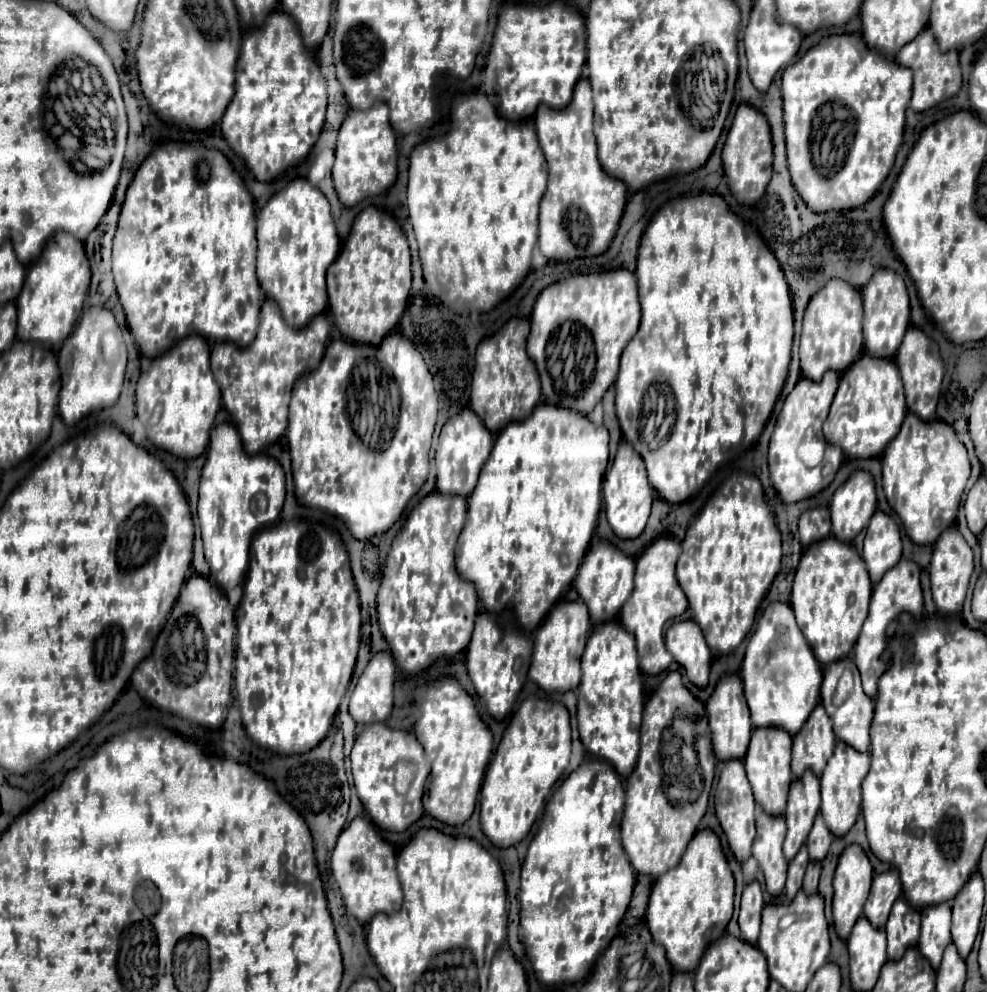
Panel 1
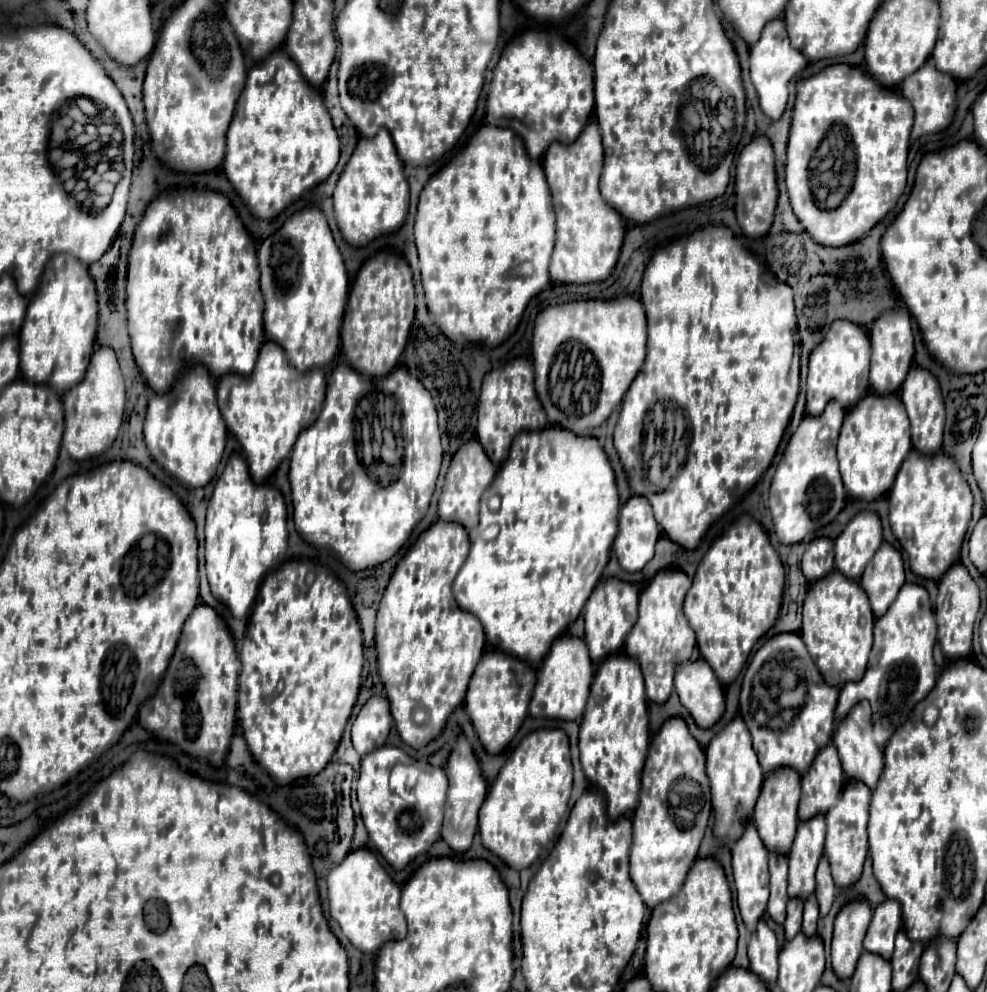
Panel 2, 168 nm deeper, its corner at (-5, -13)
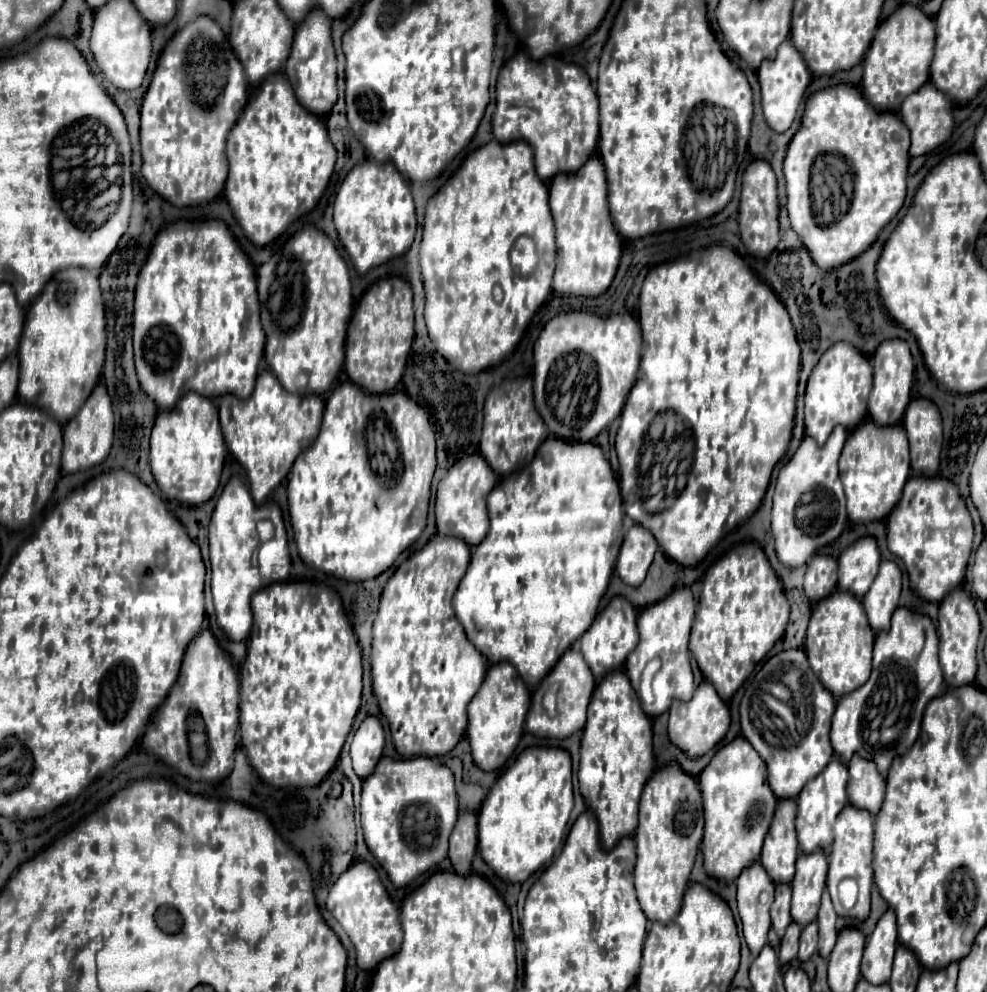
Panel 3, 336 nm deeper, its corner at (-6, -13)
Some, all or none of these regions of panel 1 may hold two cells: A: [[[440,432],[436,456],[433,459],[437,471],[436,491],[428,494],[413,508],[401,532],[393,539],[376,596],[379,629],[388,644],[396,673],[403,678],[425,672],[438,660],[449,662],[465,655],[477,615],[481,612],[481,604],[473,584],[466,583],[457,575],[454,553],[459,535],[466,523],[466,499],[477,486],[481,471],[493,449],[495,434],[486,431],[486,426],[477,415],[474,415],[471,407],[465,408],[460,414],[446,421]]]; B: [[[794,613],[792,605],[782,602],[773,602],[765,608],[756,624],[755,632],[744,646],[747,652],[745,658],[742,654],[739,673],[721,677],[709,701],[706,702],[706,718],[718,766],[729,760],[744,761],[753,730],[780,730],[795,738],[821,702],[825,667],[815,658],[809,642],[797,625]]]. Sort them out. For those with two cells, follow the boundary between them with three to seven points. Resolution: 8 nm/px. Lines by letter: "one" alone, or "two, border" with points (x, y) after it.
A: two, border (436, 491), (444, 495), (461, 495), (466, 498)
B: two, border (737, 674), (741, 680), (742, 693), (749, 711), (749, 724), (753, 729)

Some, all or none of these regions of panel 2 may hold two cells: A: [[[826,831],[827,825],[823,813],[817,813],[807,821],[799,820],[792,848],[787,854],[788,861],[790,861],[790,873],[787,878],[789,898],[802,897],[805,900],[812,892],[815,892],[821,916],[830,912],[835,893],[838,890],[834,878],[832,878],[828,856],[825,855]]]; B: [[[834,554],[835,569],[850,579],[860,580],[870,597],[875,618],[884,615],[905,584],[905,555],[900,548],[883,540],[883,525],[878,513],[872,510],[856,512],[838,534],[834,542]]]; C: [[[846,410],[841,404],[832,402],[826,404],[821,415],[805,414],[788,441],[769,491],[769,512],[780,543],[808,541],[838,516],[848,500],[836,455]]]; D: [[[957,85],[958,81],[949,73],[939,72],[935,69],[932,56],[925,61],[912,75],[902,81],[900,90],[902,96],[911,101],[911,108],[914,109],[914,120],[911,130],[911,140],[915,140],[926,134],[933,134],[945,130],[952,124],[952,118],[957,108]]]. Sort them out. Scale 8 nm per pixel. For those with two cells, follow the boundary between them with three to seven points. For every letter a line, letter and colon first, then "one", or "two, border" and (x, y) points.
A: two, border (824, 854), (818, 859), (814, 874), (815, 891)
B: two, border (883, 540), (865, 565), (859, 579)
C: one
D: one

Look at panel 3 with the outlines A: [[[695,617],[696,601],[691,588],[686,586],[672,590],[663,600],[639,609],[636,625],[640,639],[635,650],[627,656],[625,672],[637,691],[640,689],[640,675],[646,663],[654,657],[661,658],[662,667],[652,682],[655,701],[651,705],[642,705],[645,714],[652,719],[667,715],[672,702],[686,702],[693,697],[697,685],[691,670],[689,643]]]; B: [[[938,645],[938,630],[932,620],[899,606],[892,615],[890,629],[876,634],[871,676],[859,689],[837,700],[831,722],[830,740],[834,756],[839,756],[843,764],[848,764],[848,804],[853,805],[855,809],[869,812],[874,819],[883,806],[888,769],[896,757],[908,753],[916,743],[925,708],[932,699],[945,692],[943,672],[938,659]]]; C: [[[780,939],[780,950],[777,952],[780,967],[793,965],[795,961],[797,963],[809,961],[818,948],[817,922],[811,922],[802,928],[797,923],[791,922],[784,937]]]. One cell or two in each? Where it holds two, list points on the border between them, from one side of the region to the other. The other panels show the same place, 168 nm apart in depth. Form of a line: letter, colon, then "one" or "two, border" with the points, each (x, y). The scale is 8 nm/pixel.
A: one
B: two, border (848, 763), (857, 753), (862, 758), (871, 760), (875, 768), (884, 777)
C: two, border (801, 928), (799, 944), (796, 960)

